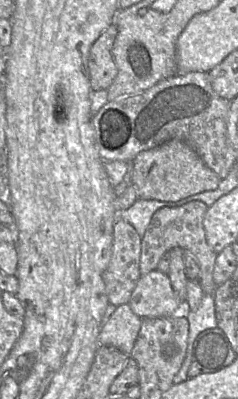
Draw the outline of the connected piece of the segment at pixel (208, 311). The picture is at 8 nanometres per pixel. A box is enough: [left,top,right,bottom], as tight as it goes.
[182,294,217,365]

